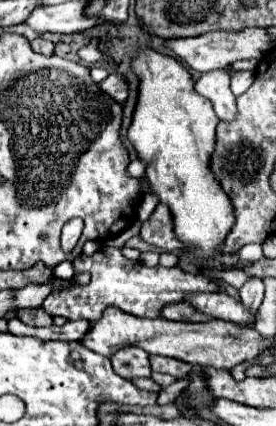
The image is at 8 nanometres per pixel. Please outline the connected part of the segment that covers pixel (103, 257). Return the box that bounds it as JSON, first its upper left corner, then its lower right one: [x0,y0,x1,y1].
[42,247,220,319]

